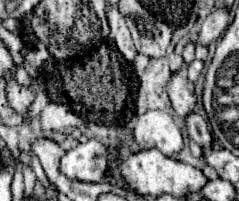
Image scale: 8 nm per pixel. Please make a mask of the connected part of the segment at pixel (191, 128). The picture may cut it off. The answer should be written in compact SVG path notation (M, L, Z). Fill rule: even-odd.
M200 110L190 112L190 114L186 116L186 130L188 130L188 136L190 136L196 144L200 144L200 146L206 146L206 144L218 146L218 142L216 142L216 140L212 138L212 134L210 134L208 122L206 122L206 118L200 114Z

